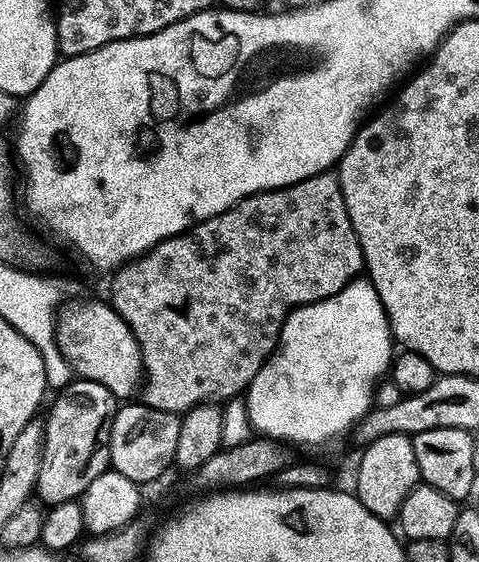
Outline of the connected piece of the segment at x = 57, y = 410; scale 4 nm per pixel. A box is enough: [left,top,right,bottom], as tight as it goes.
[35,378,119,506]

